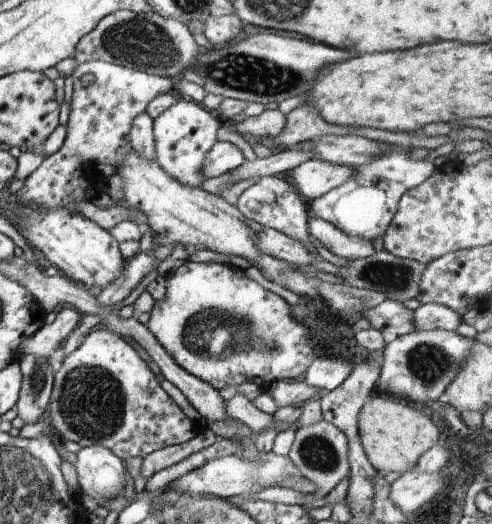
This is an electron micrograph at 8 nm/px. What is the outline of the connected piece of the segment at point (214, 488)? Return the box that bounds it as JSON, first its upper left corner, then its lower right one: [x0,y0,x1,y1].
[170,456,318,499]

